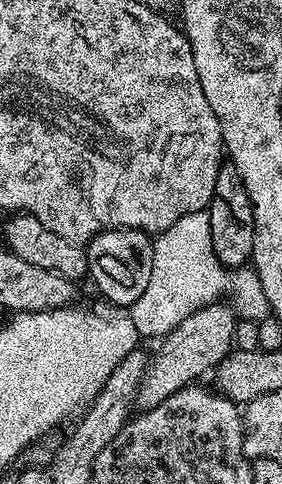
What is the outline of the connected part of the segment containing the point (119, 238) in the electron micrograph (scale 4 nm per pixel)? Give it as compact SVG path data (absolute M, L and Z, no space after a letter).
M126 227L123 231L103 231L87 244L88 275L96 282L105 300L116 305L131 305L142 297L150 284L151 266L154 260L153 236L144 231Z

